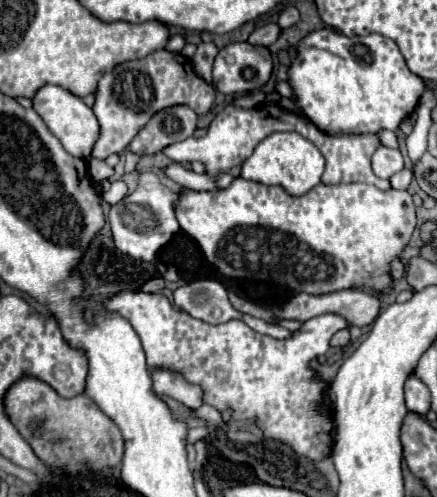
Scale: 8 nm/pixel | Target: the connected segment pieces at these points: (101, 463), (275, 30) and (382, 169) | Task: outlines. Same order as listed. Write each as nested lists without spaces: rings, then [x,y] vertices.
[[[28,376],[18,380],[8,390],[4,404],[8,418],[20,436],[32,446],[34,454],[60,472],[74,476],[84,472],[112,470],[124,456],[124,438],[120,428],[86,394],[66,400],[48,384]]]
[[[268,24],[268,26],[262,26],[262,28],[254,30],[248,36],[248,42],[250,44],[258,44],[258,46],[270,46],[270,44],[276,42],[278,36],[280,36],[280,28],[276,24]]]
[[[380,146],[380,148],[372,154],[372,170],[374,170],[374,174],[380,176],[380,178],[390,178],[392,174],[400,172],[402,168],[404,168],[404,160],[402,160],[400,150]]]

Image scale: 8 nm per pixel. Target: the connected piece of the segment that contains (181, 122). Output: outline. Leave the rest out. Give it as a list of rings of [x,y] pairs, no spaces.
[[[170,106],[156,112],[150,122],[130,142],[134,154],[156,154],[164,146],[180,142],[194,134],[198,116],[188,106]]]

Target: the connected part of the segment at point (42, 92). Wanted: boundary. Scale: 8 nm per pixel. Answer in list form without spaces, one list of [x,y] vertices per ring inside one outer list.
[[[44,84],[34,94],[32,104],[34,104],[34,110],[38,112],[38,116],[48,126],[48,130],[62,142],[66,152],[70,152],[76,158],[90,156],[92,144],[96,142],[96,136],[98,136],[98,120],[90,106],[86,106],[78,96],[74,96],[72,92],[64,90],[62,86],[56,86],[56,84]]]

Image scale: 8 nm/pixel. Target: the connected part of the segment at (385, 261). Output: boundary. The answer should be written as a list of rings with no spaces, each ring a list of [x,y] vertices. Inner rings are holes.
[[[236,178],[230,188],[220,190],[220,192],[194,192],[188,190],[186,196],[182,194],[178,206],[176,206],[176,218],[180,222],[180,228],[190,234],[202,248],[206,260],[226,278],[236,278],[236,280],[288,280],[292,284],[298,284],[298,292],[306,292],[306,294],[330,294],[330,292],[338,292],[338,290],[346,290],[346,288],[368,288],[376,294],[382,292],[390,292],[392,288],[392,276],[390,276],[390,264],[392,258],[398,258],[408,242],[410,236],[416,228],[416,208],[412,202],[412,196],[406,190],[380,190],[372,184],[364,184],[364,182],[354,182],[354,184],[318,184],[314,186],[310,192],[302,194],[302,196],[292,196],[288,194],[282,186],[264,186],[264,184],[256,184],[256,182],[248,182],[244,178]]]

